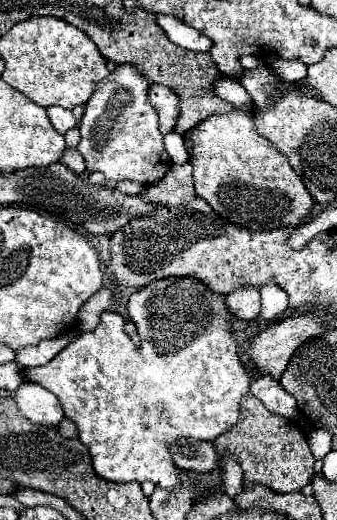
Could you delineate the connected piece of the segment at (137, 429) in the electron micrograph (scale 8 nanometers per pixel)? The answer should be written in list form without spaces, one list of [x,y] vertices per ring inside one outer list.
[[[166,277],[166,279],[158,279],[146,287],[142,287],[140,291],[132,293],[128,299],[130,309],[130,319],[136,323],[136,331],[140,335],[140,347],[136,349],[130,341],[130,337],[124,333],[124,319],[118,313],[112,311],[104,311],[100,315],[100,323],[94,331],[90,333],[82,333],[78,335],[72,343],[66,345],[66,349],[62,349],[50,363],[42,365],[42,367],[28,367],[24,369],[24,377],[26,381],[38,383],[42,387],[46,387],[48,391],[52,391],[60,403],[62,409],[66,413],[68,419],[72,419],[78,425],[80,431],[80,441],[88,447],[90,455],[92,455],[92,465],[96,469],[96,473],[106,479],[106,481],[114,481],[114,483],[128,483],[128,481],[152,481],[164,489],[172,489],[180,485],[180,471],[178,467],[172,463],[170,453],[168,453],[168,445],[174,443],[178,437],[192,437],[192,439],[202,439],[202,441],[214,441],[218,435],[230,431],[238,417],[240,417],[240,401],[250,393],[250,383],[252,383],[252,373],[242,365],[240,355],[238,355],[238,333],[244,329],[244,321],[236,323],[234,315],[228,311],[226,303],[224,303],[224,295],[210,291],[202,281],[194,279],[194,277]]]

